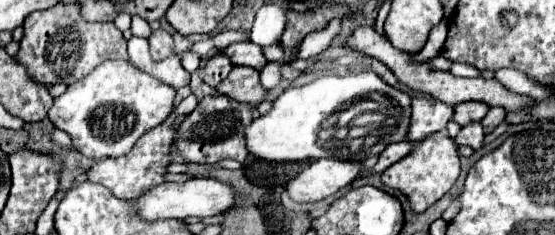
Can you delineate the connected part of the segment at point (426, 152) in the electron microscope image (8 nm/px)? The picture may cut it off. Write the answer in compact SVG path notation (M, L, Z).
M436 132L420 142L414 144L412 152L386 168L382 172L382 182L390 188L402 190L416 212L424 212L428 206L438 202L458 180L460 176L460 160L458 160L458 150L454 140L446 132Z

